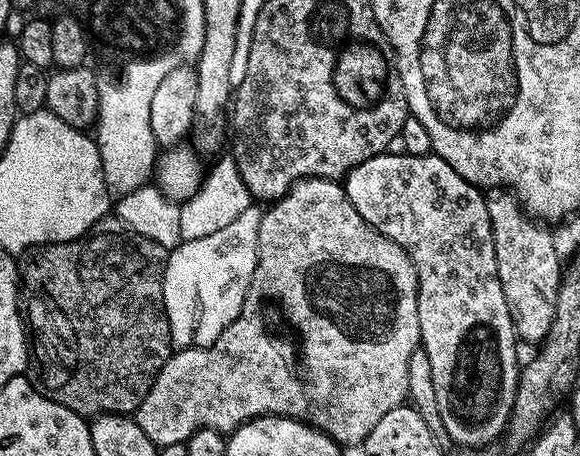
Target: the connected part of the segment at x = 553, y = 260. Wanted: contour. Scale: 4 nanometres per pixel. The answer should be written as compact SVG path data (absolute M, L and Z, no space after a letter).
M495 188L486 195L493 224L493 248L497 252L497 276L509 304L518 341L542 344L548 341L559 295L561 261L553 248L552 231L528 214L509 190Z

